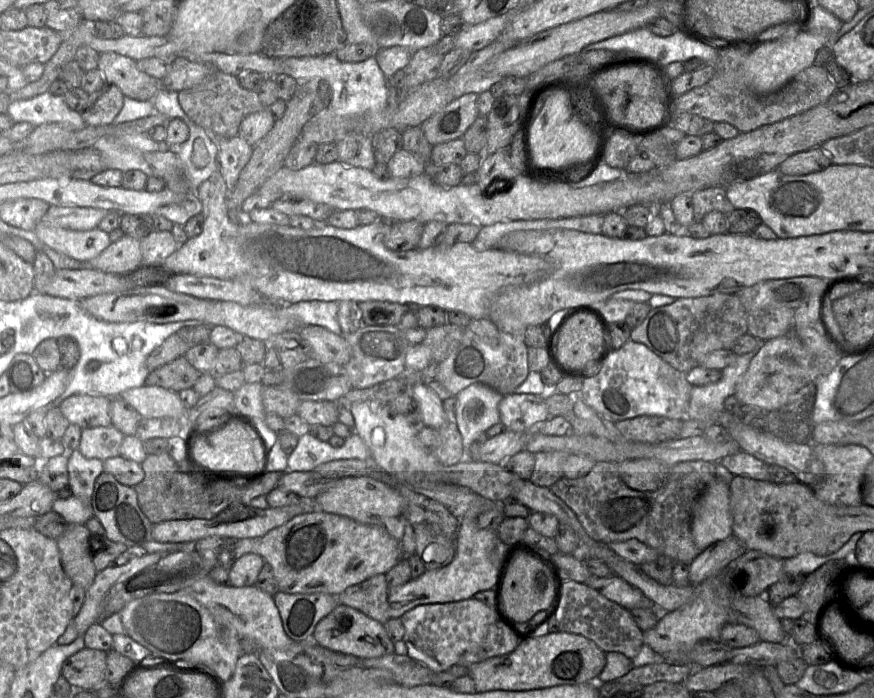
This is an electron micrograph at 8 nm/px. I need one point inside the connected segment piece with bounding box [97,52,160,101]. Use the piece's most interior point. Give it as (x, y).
(122, 71)

